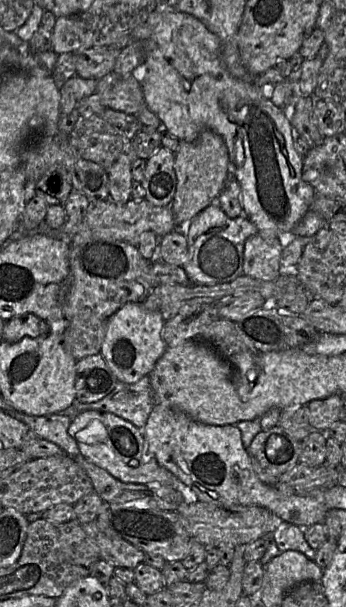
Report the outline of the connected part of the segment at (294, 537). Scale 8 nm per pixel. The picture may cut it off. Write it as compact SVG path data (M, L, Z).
M282 522L274 533L266 534L263 537L268 537L268 547L259 561L264 568L269 561L280 555L281 552L290 550L301 552L313 561L315 559L316 551L307 543L304 537L304 529L300 526Z

